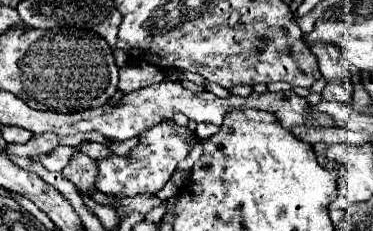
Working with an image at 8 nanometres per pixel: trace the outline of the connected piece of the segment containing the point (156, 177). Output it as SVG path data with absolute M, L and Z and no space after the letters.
M162 121L138 135L138 143L130 149L128 157L110 155L106 159L100 159L94 185L100 193L114 197L158 193L174 173L176 165L190 153L194 143L198 143L198 135L194 131L190 131L188 127L178 127L174 121Z

